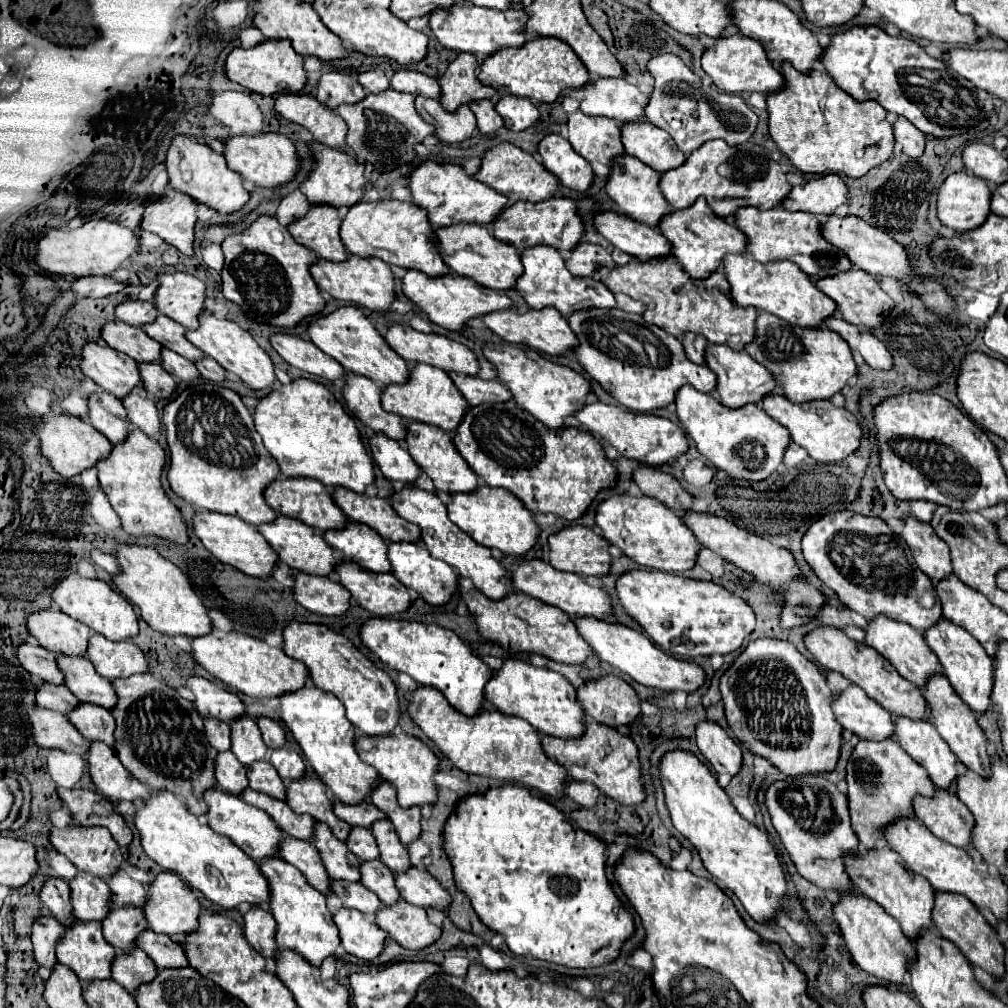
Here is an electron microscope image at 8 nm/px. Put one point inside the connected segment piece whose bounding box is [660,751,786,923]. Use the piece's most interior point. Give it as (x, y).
(734, 850)

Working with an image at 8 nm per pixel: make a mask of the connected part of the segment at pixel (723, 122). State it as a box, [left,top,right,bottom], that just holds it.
[646,55,758,153]

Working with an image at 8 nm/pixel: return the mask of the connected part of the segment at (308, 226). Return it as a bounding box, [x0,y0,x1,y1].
[288,205,350,261]

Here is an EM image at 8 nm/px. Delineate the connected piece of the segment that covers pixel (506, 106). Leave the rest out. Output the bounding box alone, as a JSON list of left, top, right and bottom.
[496,95,540,131]

